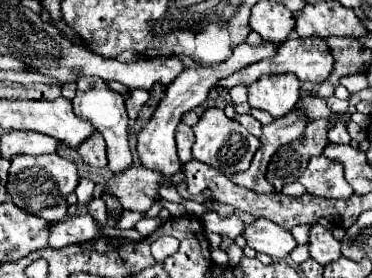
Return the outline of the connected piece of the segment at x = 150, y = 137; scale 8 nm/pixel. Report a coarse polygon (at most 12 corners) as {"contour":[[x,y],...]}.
{"contour":[[241,43],[219,65],[185,69],[137,135],[141,165],[179,171],[175,129],[219,79],[273,57]]}

